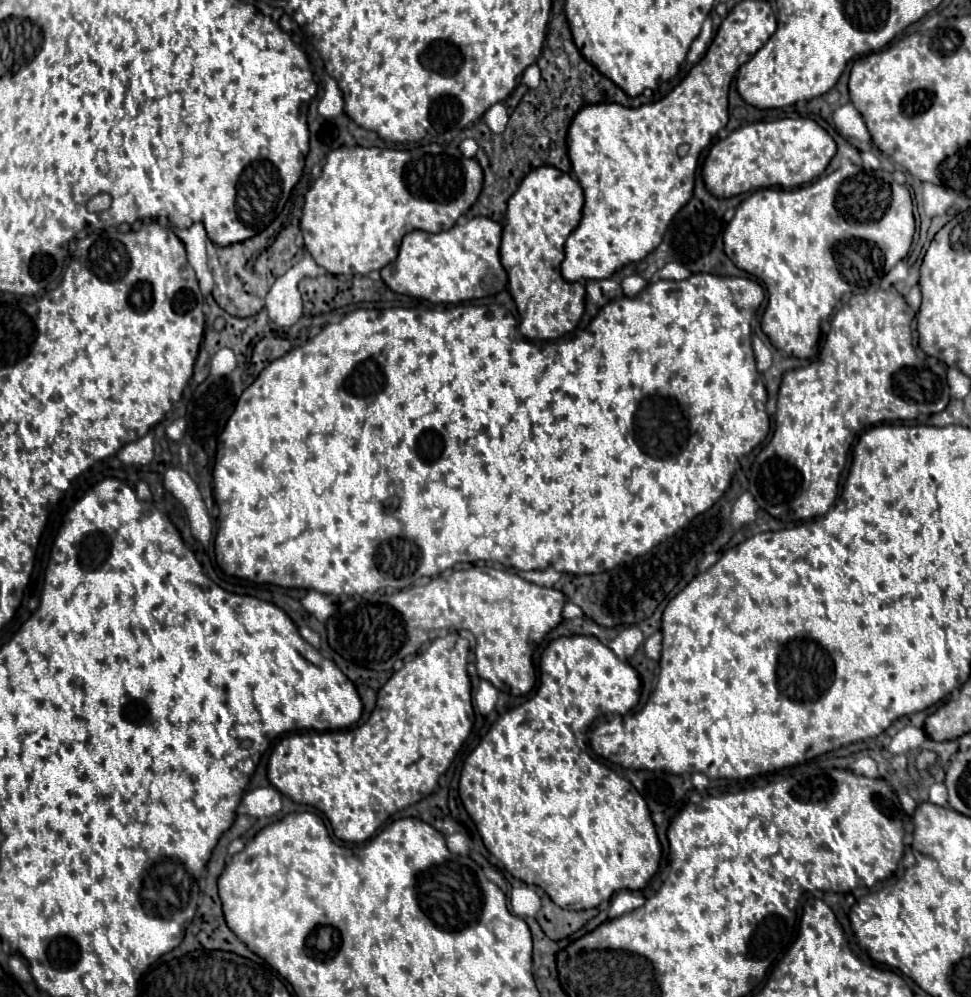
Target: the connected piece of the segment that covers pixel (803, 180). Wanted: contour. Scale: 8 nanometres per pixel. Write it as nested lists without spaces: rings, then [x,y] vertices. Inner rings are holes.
[[[811,118],[755,122],[717,140],[703,160],[705,188],[717,198],[731,198],[757,188],[793,188],[813,182],[835,156],[833,138]]]

